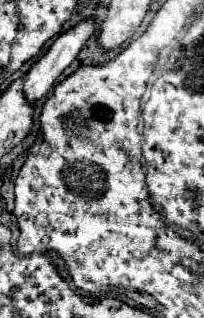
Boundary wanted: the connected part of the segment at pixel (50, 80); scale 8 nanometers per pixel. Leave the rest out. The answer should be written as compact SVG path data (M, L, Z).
M85 18L77 26L63 32L27 72L23 88L27 100L35 102L43 98L49 92L49 88L57 82L57 78L63 74L63 70L77 58L77 54L93 34L95 34L95 18Z

